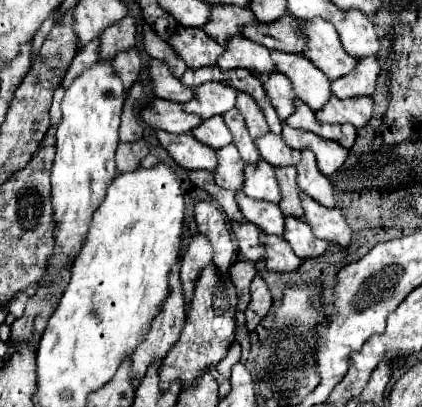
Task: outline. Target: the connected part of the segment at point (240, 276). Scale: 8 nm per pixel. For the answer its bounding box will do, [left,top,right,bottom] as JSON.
[229,261,257,311]

